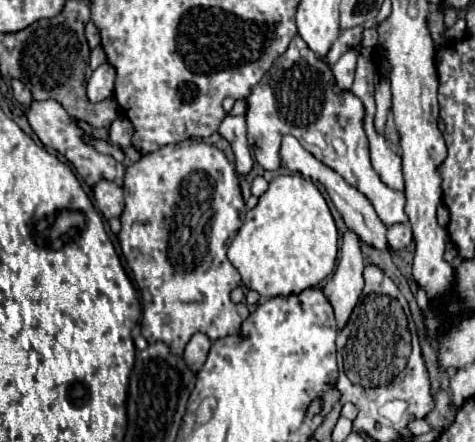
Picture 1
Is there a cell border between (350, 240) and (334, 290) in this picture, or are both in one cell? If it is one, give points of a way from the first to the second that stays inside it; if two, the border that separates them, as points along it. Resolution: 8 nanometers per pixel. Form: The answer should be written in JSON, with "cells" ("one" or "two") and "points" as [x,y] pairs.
{"cells":"one","points":[[346,266]]}

